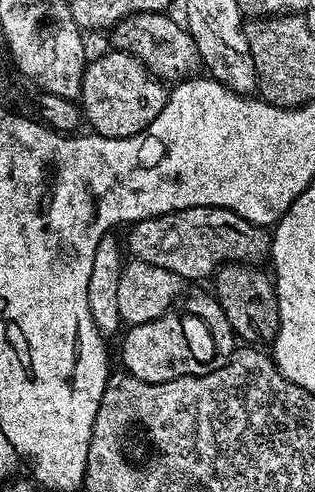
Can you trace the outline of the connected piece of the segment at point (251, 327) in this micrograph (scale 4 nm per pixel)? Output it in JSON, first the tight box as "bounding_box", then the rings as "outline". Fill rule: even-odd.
{"bounding_box":[213,263,279,345],"outline":[[[225,263],[213,276],[215,300],[221,305],[236,336],[247,345],[263,345],[266,339],[267,342],[274,340],[279,328],[275,281],[263,269],[254,263]]]}

